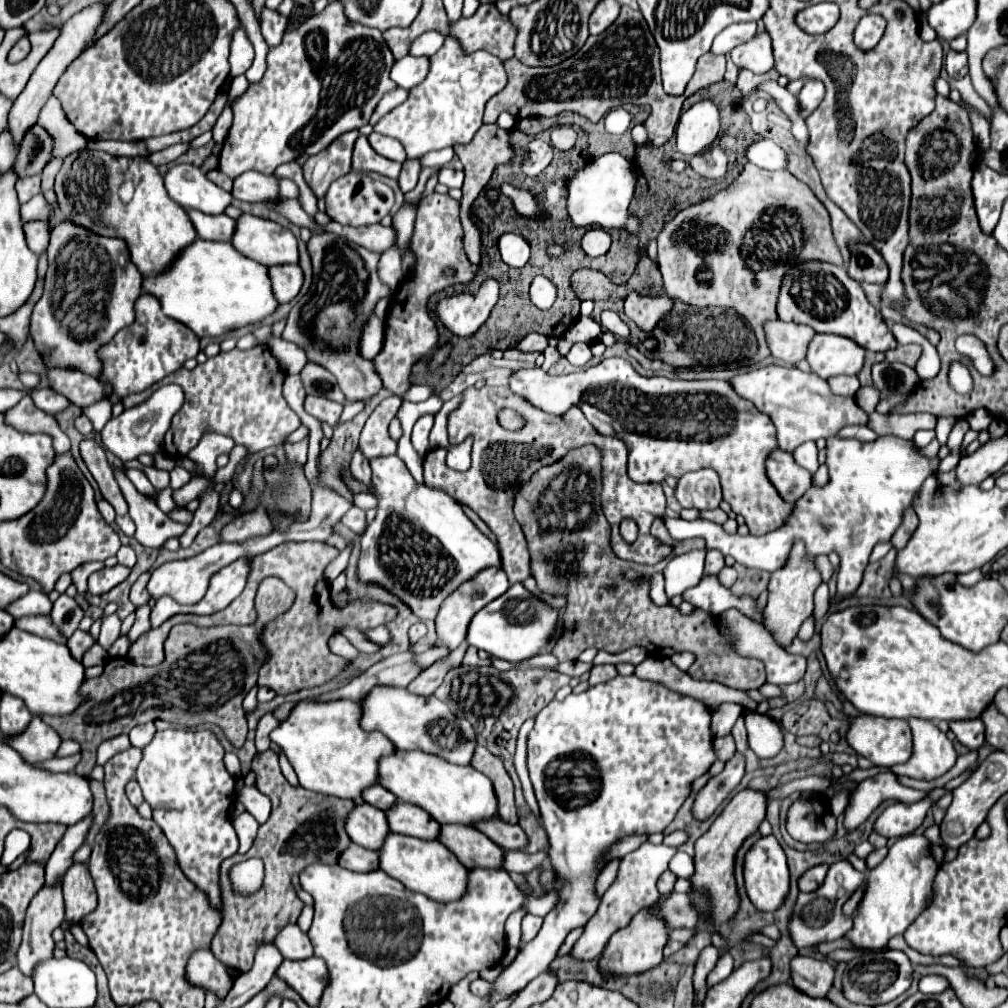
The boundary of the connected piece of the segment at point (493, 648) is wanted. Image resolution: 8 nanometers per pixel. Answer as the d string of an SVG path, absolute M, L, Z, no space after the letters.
M513 584L507 590L507 594L499 596L495 602L487 604L483 610L475 614L475 618L469 624L467 642L501 660L523 662L541 654L541 650L553 640L557 616L559 616L557 608L533 596L523 584Z

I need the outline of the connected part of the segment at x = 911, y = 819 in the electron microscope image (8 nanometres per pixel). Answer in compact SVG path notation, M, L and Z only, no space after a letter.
M919 800L915 804L891 804L887 806L879 818L875 820L873 830L885 838L901 838L911 834L915 828L921 826L927 810L933 806L931 800Z

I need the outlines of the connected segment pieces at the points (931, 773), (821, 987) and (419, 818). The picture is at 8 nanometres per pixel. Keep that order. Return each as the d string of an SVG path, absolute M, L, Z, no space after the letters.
M913 718L909 724L913 730L915 754L909 762L893 766L891 770L917 780L935 780L949 772L955 766L957 752L945 732L929 720Z
M797 956L791 960L791 980L801 992L825 998L833 986L833 966L821 958Z
M397 802L391 810L387 810L387 820L391 832L415 836L421 840L439 840L441 824L435 822L423 808Z

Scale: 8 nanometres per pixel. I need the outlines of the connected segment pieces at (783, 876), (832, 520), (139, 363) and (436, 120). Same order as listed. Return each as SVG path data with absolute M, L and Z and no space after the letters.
M763 836L745 856L745 886L751 902L763 910L773 912L779 910L785 904L785 898L789 894L789 868L785 864L785 854L775 840L775 836Z
M893 434L879 436L873 442L859 442L855 438L839 440L833 436L827 440L829 482L825 486L811 486L795 502L793 512L781 528L763 536L739 536L727 534L721 524L705 518L691 522L683 518L665 518L665 526L675 540L699 536L709 548L723 552L723 556L733 556L739 564L765 572L783 568L797 540L805 542L807 556L837 552L841 558L841 570L837 574L837 594L829 600L829 604L835 606L857 590L869 564L873 546L891 540L895 530L903 524L903 512L913 506L913 500L919 494L925 478L933 474L939 464L941 458L923 456L913 440L903 440Z
M143 292L135 302L135 322L119 330L113 340L99 346L97 356L101 360L101 378L113 388L115 398L125 398L129 394L145 392L155 382L173 374L183 366L185 360L195 358L199 352L199 338L187 330L181 322L167 318L161 310L161 302Z
M447 36L445 44L431 56L429 76L409 90L409 98L401 106L393 108L375 124L375 132L397 138L403 144L407 158L419 158L429 150L467 144L483 126L487 100L503 90L505 84L507 76L499 58L485 50L467 54L457 38Z

